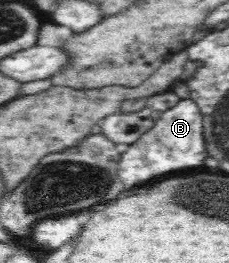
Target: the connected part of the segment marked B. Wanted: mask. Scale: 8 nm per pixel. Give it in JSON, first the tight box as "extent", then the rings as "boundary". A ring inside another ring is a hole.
{"extent":[118,98,204,187],"boundary":[[[189,98],[182,99],[173,107],[167,108],[155,125],[141,134],[135,143],[122,147],[118,163],[118,175],[125,187],[133,187],[143,181],[151,181],[159,175],[175,173],[181,169],[204,164],[204,137],[200,109]]]}

